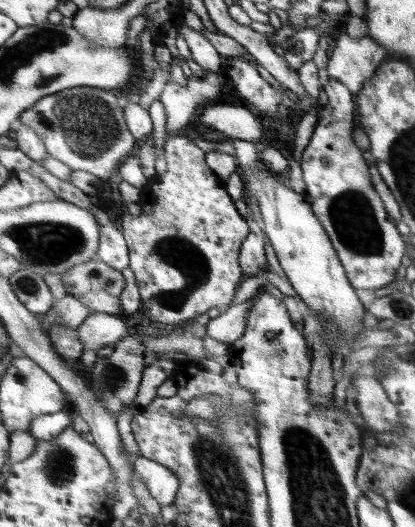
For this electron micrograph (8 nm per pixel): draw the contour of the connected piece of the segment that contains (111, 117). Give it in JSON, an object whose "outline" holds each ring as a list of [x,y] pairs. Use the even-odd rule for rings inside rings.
{"outline":[[[84,86],[45,96],[34,107],[27,108],[18,122],[36,131],[43,140],[47,154],[63,161],[73,170],[85,170],[106,181],[124,160],[134,154],[132,150],[137,146],[122,111],[110,90]],[[92,94],[102,96],[98,98]]]}

